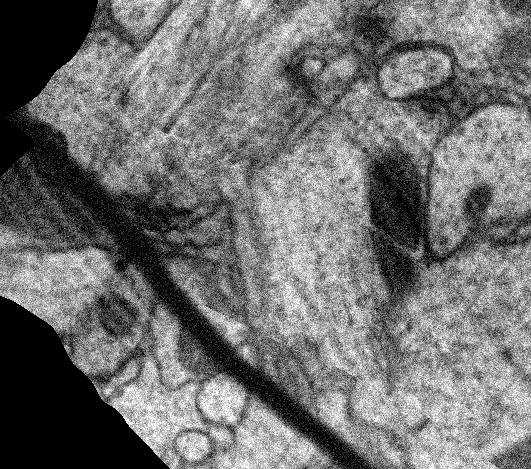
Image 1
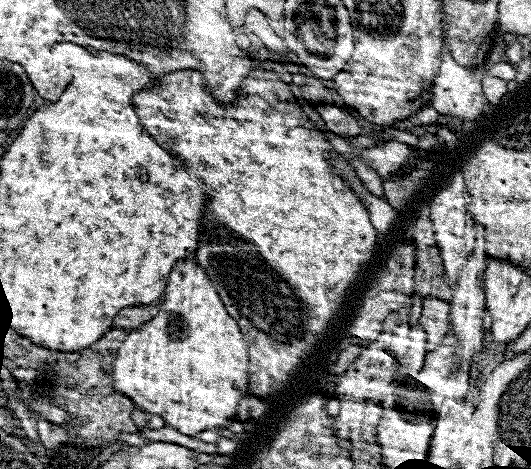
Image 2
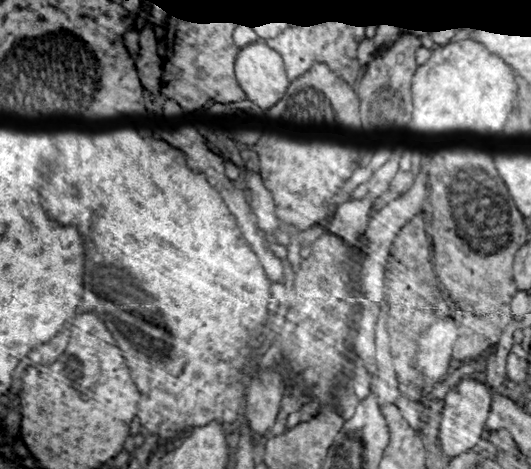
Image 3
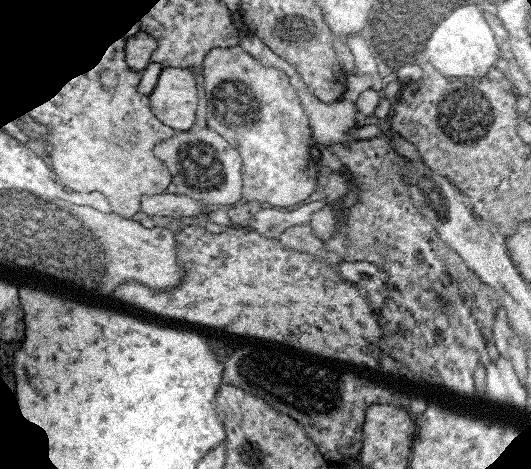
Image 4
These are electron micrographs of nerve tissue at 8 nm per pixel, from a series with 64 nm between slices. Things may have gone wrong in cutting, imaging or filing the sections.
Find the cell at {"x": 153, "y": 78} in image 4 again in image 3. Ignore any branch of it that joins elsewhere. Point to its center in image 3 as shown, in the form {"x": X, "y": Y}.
{"x": 244, "y": 35}

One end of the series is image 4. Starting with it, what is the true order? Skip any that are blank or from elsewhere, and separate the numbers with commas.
4, 2, 1, 3

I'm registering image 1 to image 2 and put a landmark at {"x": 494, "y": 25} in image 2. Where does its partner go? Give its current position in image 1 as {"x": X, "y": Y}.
{"x": 117, "y": 269}

